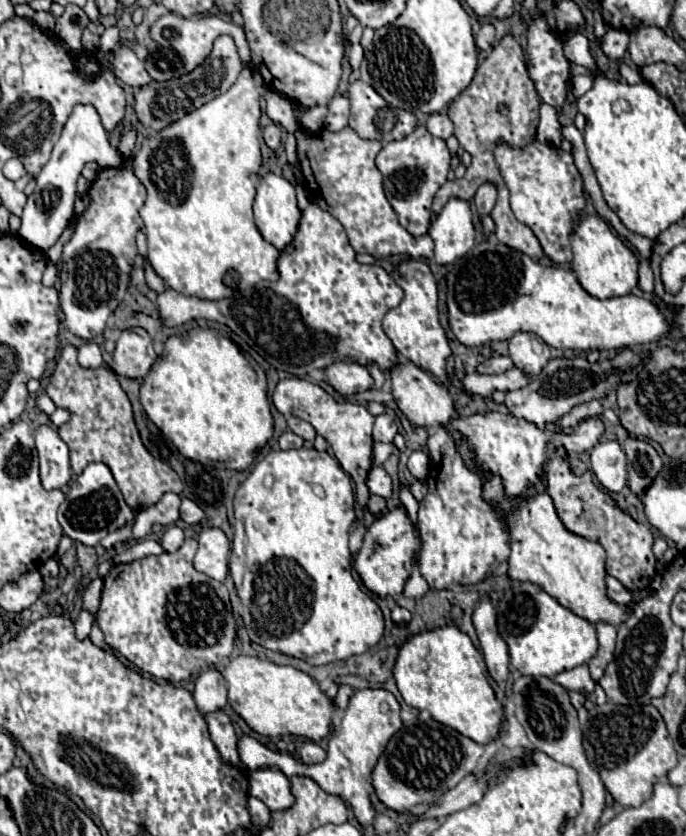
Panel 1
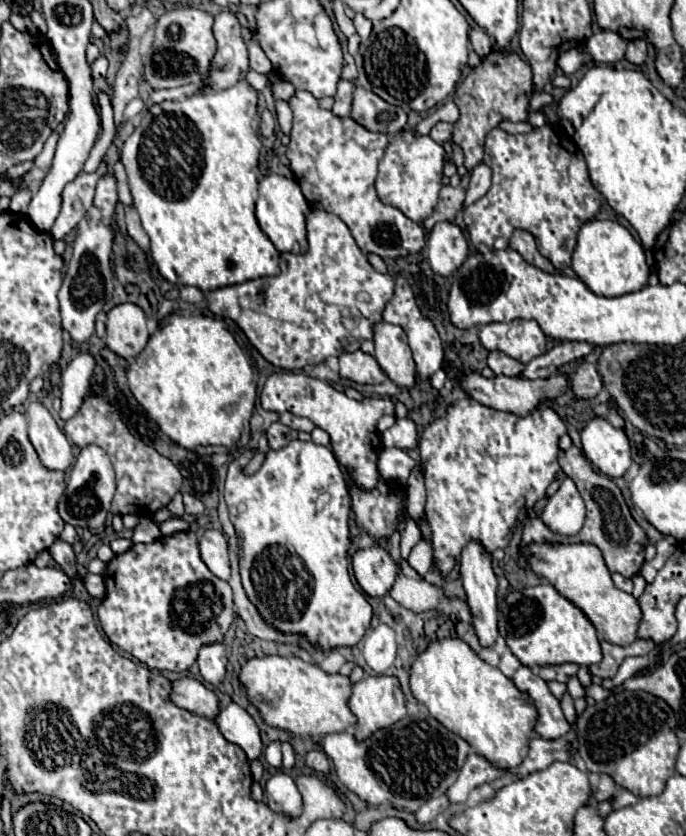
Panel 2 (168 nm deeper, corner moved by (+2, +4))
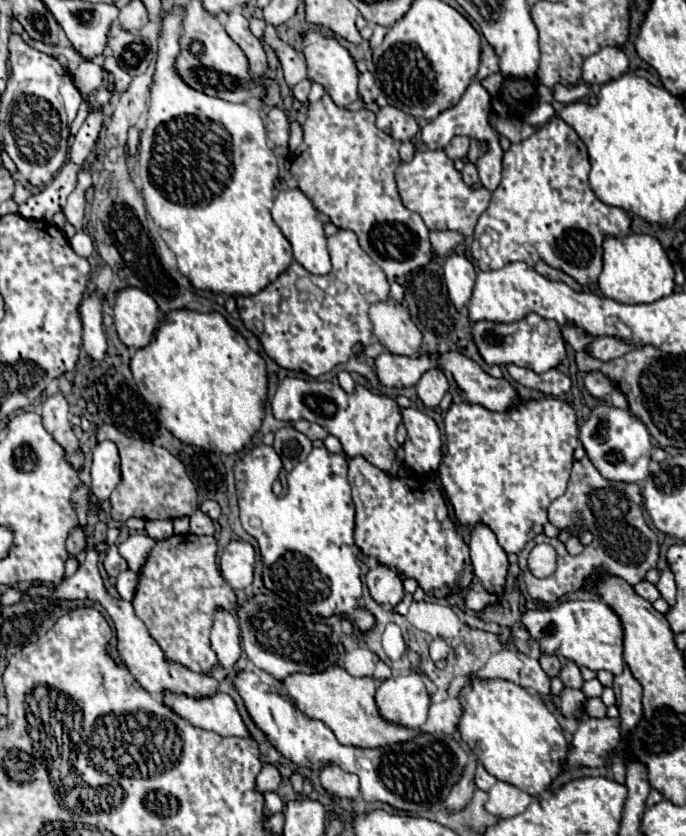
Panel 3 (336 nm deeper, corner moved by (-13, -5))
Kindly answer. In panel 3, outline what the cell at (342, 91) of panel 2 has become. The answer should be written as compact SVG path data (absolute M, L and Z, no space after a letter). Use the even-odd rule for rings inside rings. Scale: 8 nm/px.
M370 72L361 73L358 84L359 95L364 104L372 104L381 93L381 89L377 86L374 75Z

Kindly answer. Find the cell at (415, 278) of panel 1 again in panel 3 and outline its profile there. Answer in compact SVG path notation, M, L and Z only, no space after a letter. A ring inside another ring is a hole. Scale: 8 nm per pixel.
M440 368L428 370L418 382L418 398L428 408L436 408L446 390L448 390L448 380Z

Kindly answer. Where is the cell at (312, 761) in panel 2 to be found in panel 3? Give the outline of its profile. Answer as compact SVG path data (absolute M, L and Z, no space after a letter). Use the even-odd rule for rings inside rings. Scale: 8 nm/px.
M326 766L320 774L320 782L328 792L344 796L344 798L356 798L360 794L358 776L344 772L340 766Z

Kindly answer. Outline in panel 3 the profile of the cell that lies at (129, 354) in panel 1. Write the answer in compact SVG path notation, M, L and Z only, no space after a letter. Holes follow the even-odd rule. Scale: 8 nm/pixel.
M124 288L114 304L114 328L130 350L146 348L158 326L156 302L138 288Z

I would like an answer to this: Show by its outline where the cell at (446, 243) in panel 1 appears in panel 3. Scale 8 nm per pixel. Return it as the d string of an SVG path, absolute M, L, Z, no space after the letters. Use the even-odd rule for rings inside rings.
M450 254L444 264L444 280L454 306L458 310L464 308L472 296L472 288L476 280L474 264L464 254Z

